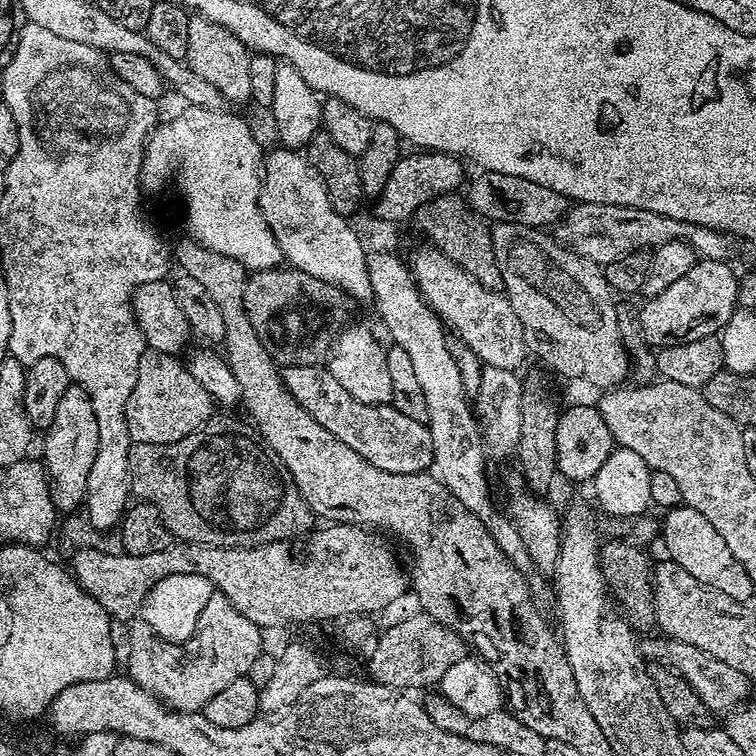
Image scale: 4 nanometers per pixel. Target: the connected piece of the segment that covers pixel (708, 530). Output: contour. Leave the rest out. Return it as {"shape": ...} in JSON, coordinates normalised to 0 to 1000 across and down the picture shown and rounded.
{"shape":[[[901,669],[882,673],[880,683],[884,683],[878,688],[878,725],[884,729],[880,730],[882,739],[902,749],[902,754],[909,754],[935,778],[960,786],[960,791],[980,796],[993,795],[997,774],[992,770],[992,759],[987,759],[981,743],[976,743],[976,738],[966,733],[966,722],[960,722],[955,706],[950,706],[950,701],[944,701],[944,696],[939,696],[939,690],[934,690],[934,685],[923,680],[923,675]]]}

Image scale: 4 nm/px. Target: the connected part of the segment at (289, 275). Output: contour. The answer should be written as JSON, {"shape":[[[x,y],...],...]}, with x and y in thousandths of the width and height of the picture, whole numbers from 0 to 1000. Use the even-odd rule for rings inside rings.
{"shape":[[[385,352],[332,361],[320,399],[331,427],[336,437],[341,437],[347,458],[352,458],[360,475],[370,484],[422,483],[433,478],[444,446],[462,427],[463,393],[459,386]]]}

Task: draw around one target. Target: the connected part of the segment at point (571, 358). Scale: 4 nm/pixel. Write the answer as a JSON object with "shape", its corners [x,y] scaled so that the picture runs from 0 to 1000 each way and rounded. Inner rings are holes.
{"shape":[[[660,294],[652,295],[649,303],[653,341],[659,341],[659,357],[664,362],[664,373],[667,374],[664,386],[675,405],[677,405],[677,409],[680,409],[680,414],[688,422],[697,464],[705,472],[706,470],[712,471],[725,485],[749,500],[772,503],[786,511],[794,511],[796,516],[804,516],[821,509],[832,499],[833,474],[821,452],[817,426],[815,426],[815,410],[812,407],[815,397],[799,366],[798,353],[780,347],[780,341],[770,341],[770,336],[747,328],[739,317],[731,315],[724,306],[697,302],[689,296],[663,296]]]}

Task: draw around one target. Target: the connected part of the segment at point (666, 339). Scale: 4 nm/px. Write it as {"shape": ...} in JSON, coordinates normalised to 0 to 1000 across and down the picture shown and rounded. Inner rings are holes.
{"shape":[[[922,343],[921,349],[913,352],[913,357],[907,357],[907,362],[902,362],[902,368],[897,368],[897,373],[881,378],[881,384],[876,384],[876,389],[853,396],[851,398],[853,402],[852,405],[849,402],[845,414],[849,439],[853,442],[856,455],[861,456],[864,462],[872,463],[893,455],[906,455],[923,447],[947,444],[960,431],[968,413],[976,406],[974,393],[976,365],[975,361],[968,361],[966,351],[967,348],[955,344]]]}

